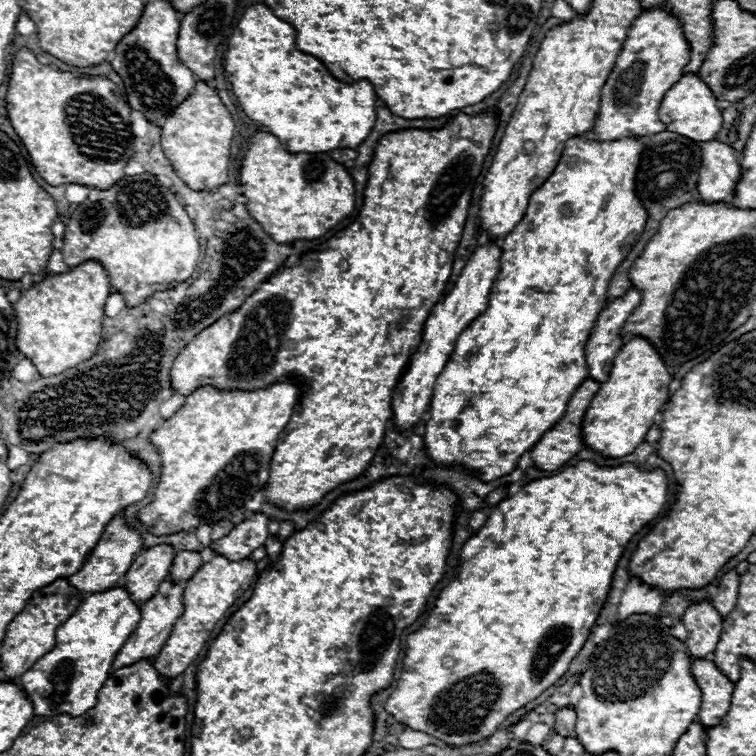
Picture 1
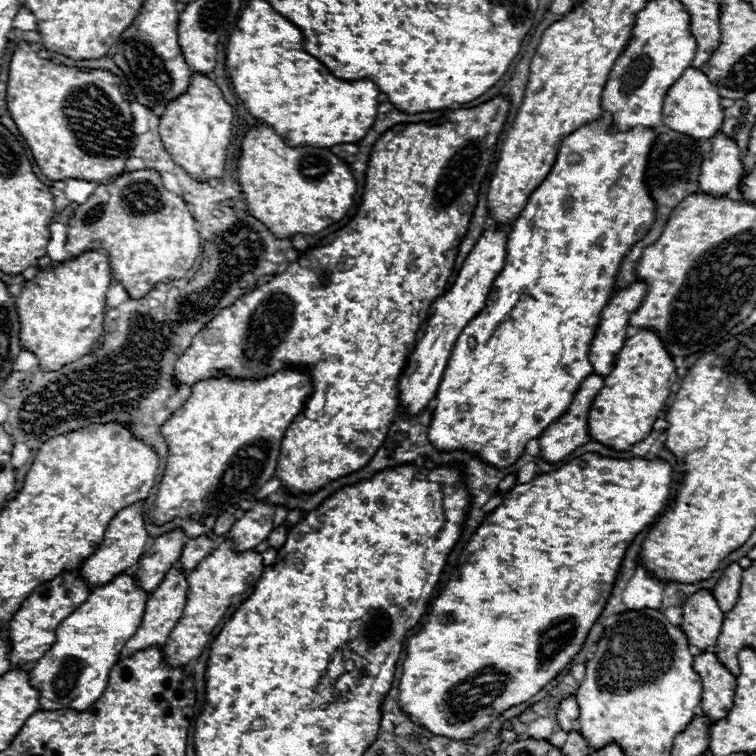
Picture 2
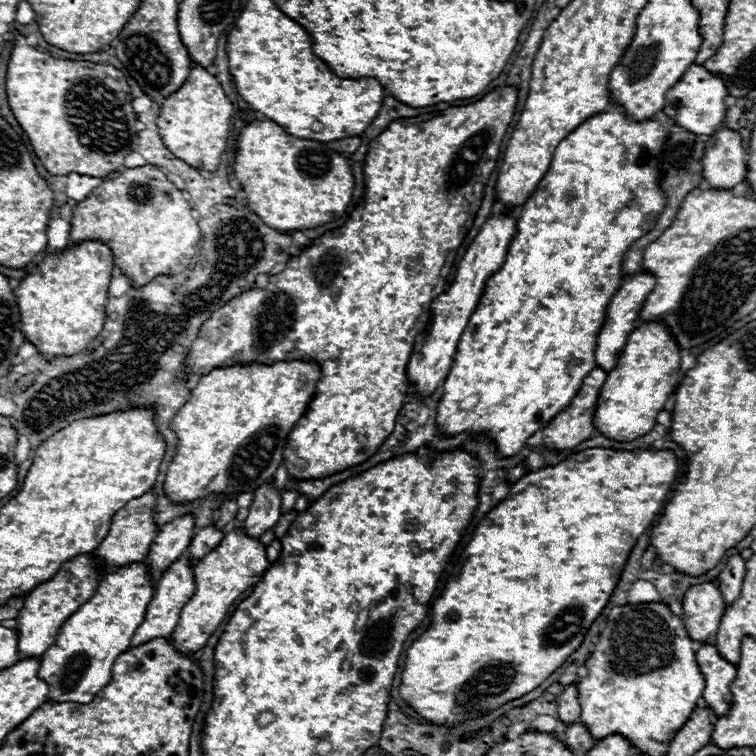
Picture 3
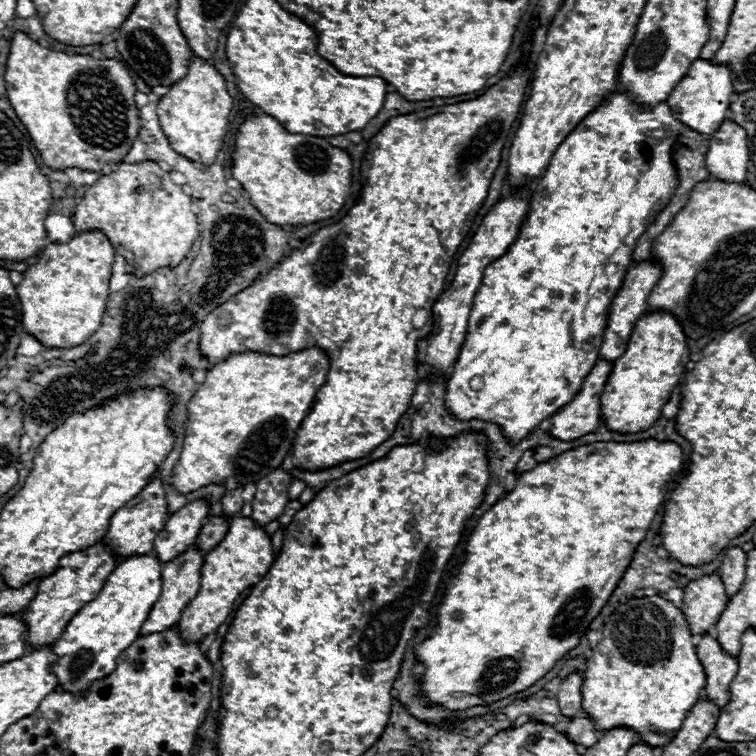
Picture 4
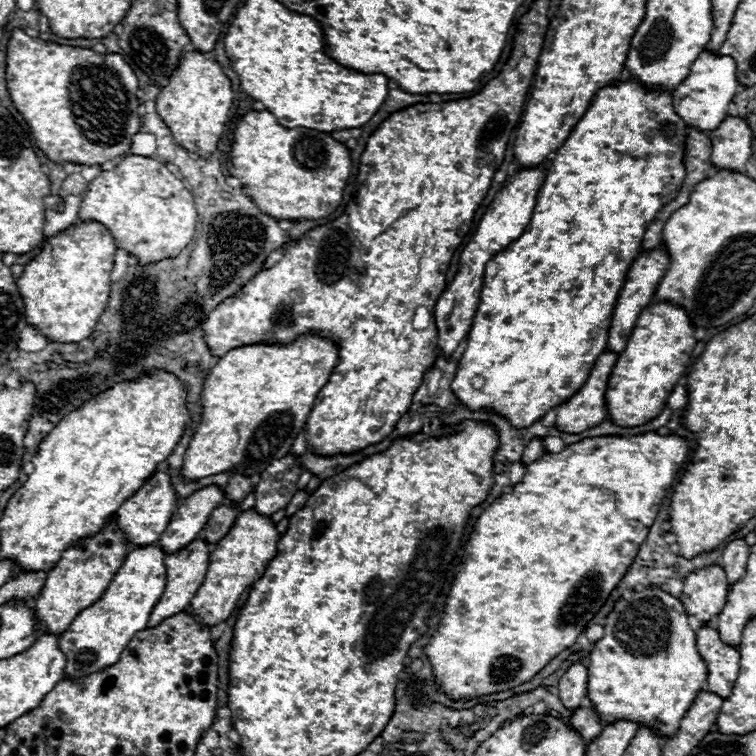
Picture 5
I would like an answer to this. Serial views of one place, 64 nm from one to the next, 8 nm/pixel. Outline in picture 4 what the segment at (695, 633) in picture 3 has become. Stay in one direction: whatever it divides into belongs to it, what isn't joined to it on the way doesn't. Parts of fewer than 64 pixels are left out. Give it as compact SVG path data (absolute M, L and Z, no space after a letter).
M710 574L690 582L684 588L684 602L682 602L682 612L688 620L690 632L694 636L706 634L722 616L726 604L728 596L718 574Z

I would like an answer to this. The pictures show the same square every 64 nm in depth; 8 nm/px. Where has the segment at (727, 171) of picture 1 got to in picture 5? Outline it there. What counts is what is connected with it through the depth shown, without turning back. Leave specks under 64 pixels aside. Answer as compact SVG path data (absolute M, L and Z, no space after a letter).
M728 116L708 138L712 142L710 162L714 168L746 172L744 164L752 156L752 130L744 120Z

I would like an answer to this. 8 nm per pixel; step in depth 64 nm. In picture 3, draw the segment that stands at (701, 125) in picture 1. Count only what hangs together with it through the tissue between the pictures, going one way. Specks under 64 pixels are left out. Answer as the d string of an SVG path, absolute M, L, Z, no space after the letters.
M692 64L684 72L684 78L680 78L680 82L676 82L676 86L672 86L672 90L668 90L664 114L668 114L676 126L680 126L696 136L712 136L724 124L724 114L726 114L724 98L726 96L728 96L728 92L726 92L722 78L706 72L702 66Z

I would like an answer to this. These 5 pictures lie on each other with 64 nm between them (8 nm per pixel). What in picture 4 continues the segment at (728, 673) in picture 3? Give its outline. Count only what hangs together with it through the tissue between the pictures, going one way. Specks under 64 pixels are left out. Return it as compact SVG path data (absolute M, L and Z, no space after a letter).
M704 634L698 644L698 660L706 674L706 698L722 710L730 702L728 686L738 672L738 662L710 634Z

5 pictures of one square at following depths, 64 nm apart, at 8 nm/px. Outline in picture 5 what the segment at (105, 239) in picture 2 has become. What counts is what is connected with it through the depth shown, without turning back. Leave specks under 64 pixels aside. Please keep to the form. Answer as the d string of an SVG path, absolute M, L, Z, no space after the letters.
M126 156L114 170L100 172L84 190L78 220L104 224L116 246L134 254L142 266L176 258L196 232L196 210L190 190L164 164L144 156Z

